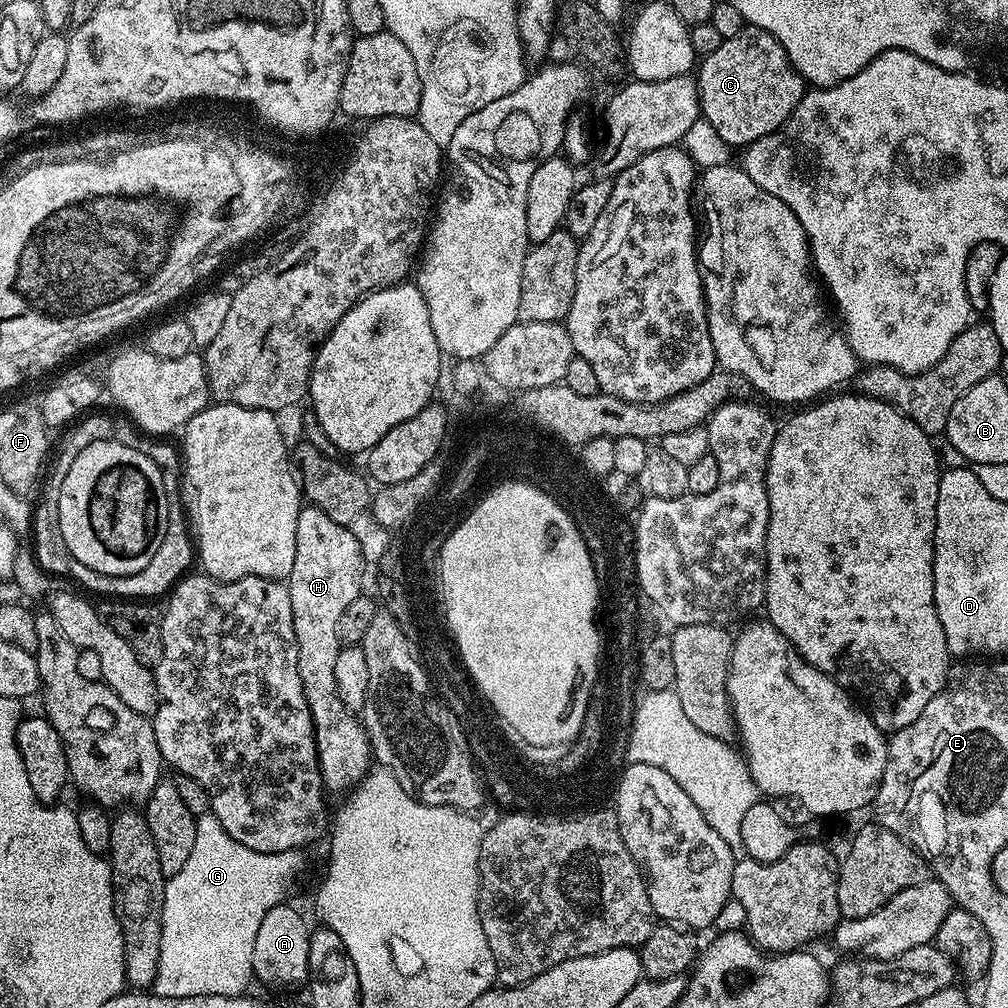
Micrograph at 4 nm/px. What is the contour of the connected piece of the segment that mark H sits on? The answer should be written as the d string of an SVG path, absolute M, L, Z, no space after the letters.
M311 506L301 507L298 514L298 530L296 531L296 549L294 550L294 566L286 578L288 593L290 594L290 610L294 614L294 638L298 642L298 674L302 678L302 686L306 694L308 709L312 715L312 725L316 731L316 750L320 757L320 773L324 779L325 789L329 793L347 793L370 771L368 756L373 755L372 745L368 743L368 734L363 723L337 696L336 683L334 682L334 662L338 659L341 642L336 633L338 618L354 598L362 594L360 583L364 580L366 563L360 549L358 538L346 524L334 522L330 514L320 508Z

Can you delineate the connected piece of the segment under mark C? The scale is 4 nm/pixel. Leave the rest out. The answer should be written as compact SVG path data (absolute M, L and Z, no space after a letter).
M745 27L744 31L734 34L734 38L724 40L714 54L699 61L694 79L700 87L700 115L718 130L718 138L733 149L740 150L753 144L758 138L766 138L774 130L781 128L790 114L804 97L806 81L796 72L784 47L776 41L765 28Z

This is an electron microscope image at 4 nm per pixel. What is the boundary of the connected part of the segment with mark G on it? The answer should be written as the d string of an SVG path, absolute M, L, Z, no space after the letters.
M211 810L196 817L196 833L190 859L182 865L178 874L167 877L164 886L162 954L158 954L158 974L151 991L162 998L190 998L194 994L245 995L249 991L248 983L254 980L251 959L258 926L268 910L285 903L284 895L304 864L304 854L300 850L250 850L250 846L242 846L242 842L234 842L234 838L226 834L222 822L218 822Z

